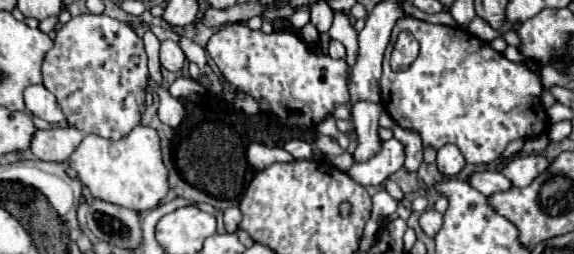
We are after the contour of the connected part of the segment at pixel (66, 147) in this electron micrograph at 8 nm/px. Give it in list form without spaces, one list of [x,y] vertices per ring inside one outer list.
[[[77,128],[35,130],[31,138],[31,152],[39,160],[65,162],[67,156],[71,156],[71,152],[77,148],[79,140],[83,140],[83,132]]]

